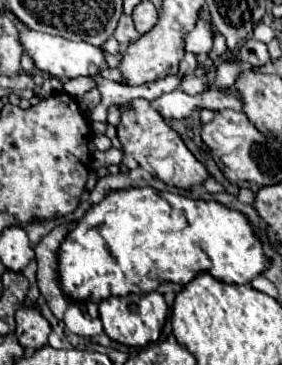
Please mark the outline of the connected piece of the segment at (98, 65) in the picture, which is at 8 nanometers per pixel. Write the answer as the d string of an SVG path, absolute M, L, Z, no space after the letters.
M27 30L19 34L23 48L29 52L33 58L35 66L55 78L77 78L77 76L97 76L99 72L107 70L107 62L103 56L103 48L87 44L87 42L73 42L63 36L51 36L35 30Z

